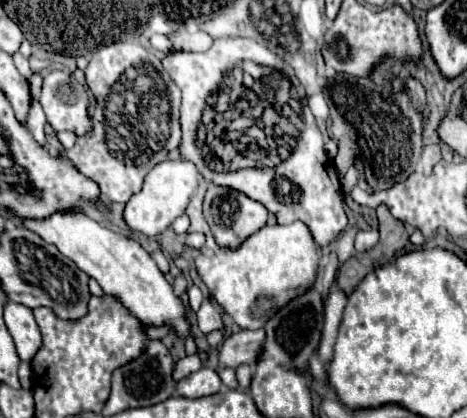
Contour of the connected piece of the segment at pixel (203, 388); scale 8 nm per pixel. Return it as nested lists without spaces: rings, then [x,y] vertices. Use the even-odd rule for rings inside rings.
[[[201,368],[199,372],[179,380],[175,390],[179,396],[185,396],[185,398],[203,398],[203,396],[217,394],[221,390],[221,380],[215,370]]]

